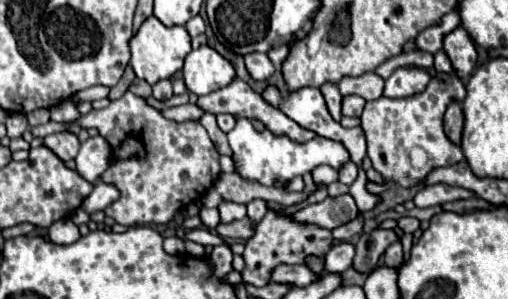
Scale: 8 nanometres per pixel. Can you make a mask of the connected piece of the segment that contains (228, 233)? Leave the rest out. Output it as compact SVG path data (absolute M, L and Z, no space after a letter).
M244 217L244 219L240 219L240 221L232 221L232 223L228 223L228 225L220 223L216 229L218 229L218 233L220 233L224 239L242 239L246 241L246 239L252 237L252 233L254 233L254 225L252 225L250 217Z

